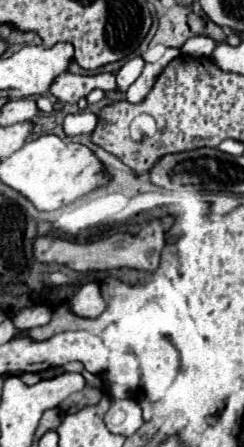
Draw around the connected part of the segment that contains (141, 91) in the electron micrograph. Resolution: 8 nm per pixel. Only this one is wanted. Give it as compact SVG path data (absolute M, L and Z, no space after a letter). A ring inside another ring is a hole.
M168 48L166 54L164 54L158 62L146 64L146 66L144 66L144 72L140 74L140 78L138 78L138 80L128 88L128 92L126 92L128 102L142 102L142 100L148 96L148 92L152 90L158 74L160 74L160 72L164 70L164 66L166 66L172 58L176 58L176 56L180 56L180 50L178 50L178 48Z

